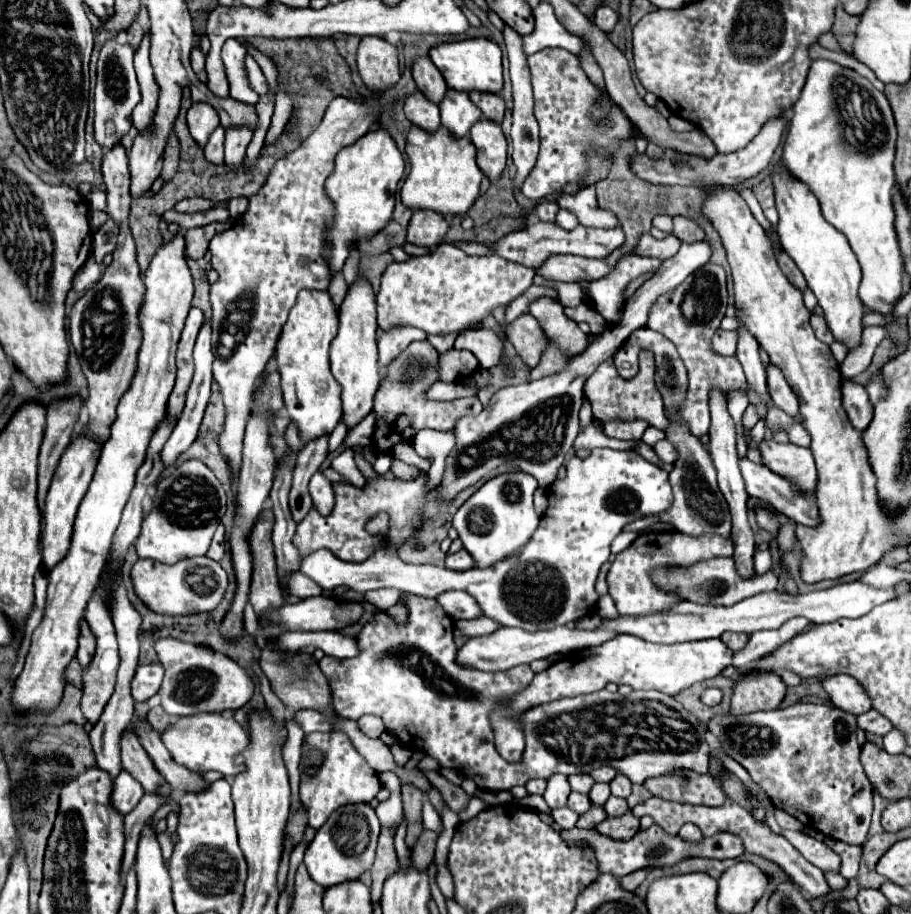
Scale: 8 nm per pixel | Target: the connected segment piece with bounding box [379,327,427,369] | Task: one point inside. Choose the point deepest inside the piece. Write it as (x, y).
(391, 344)

